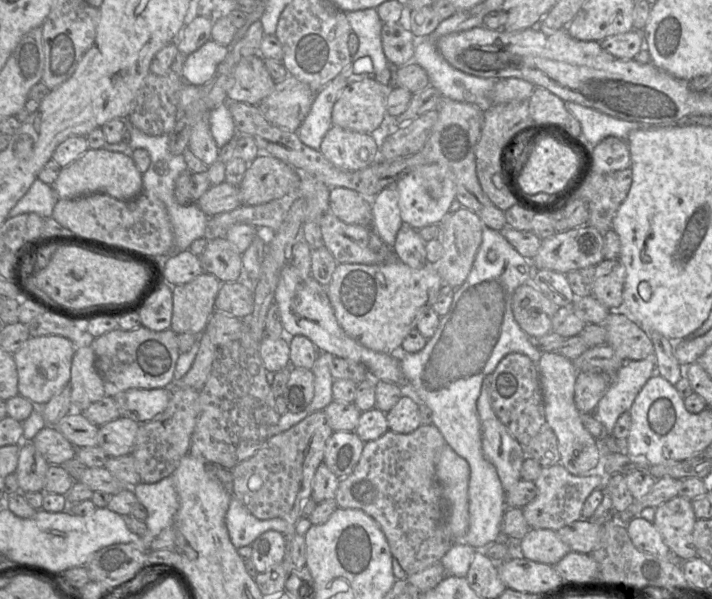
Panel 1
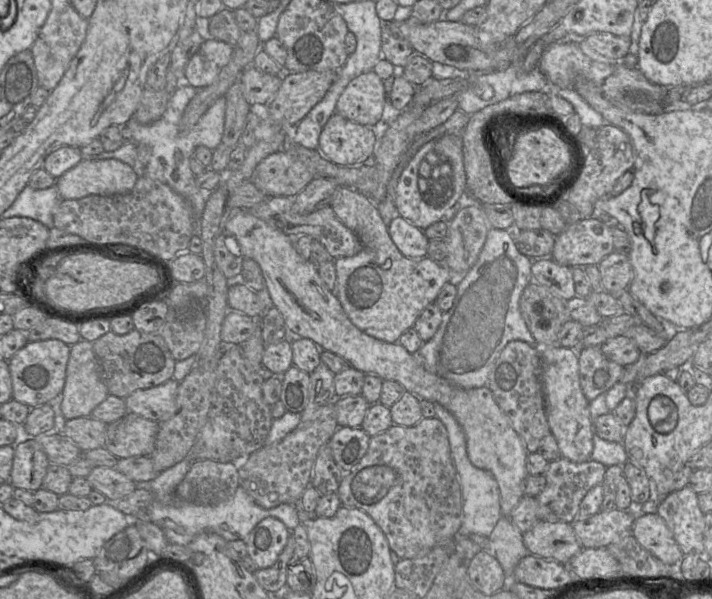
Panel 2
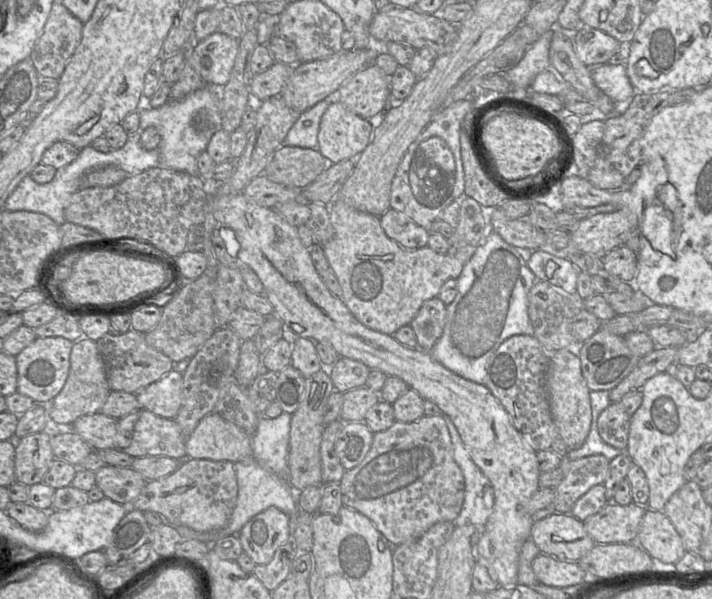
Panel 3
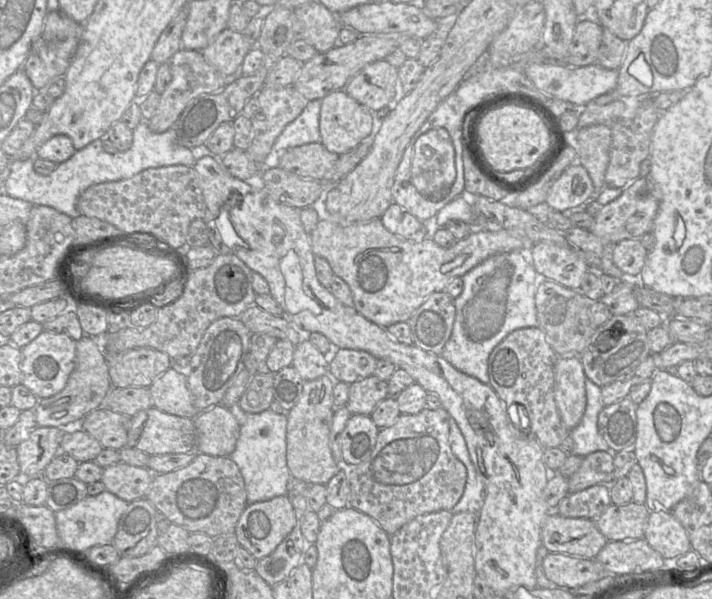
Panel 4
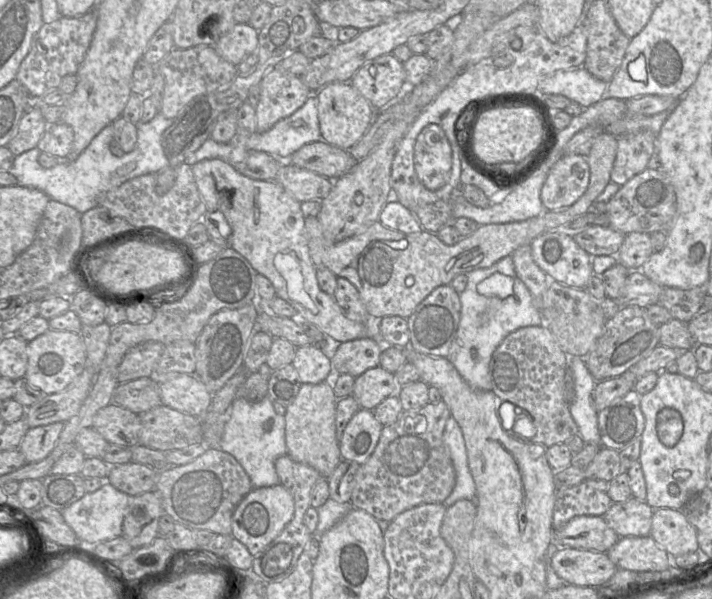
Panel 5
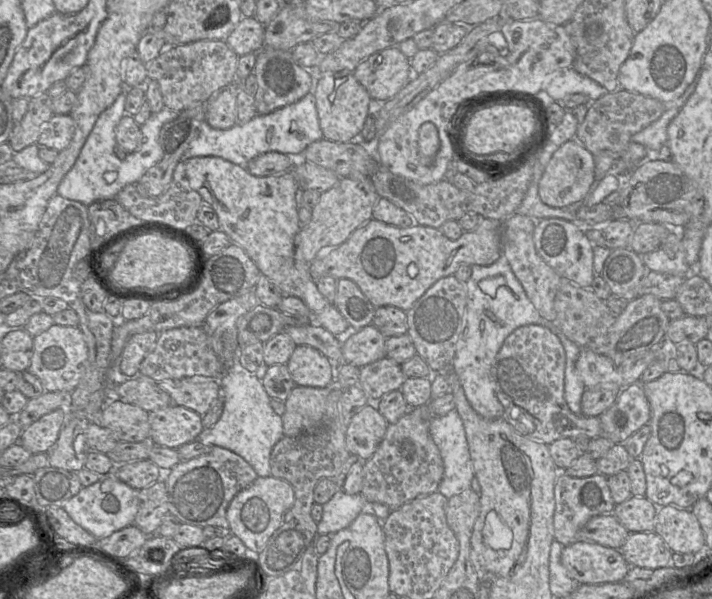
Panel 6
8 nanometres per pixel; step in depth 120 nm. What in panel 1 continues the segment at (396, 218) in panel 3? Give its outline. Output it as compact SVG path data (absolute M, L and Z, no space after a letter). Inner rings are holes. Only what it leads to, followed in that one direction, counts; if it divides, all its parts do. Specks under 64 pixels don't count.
M404 224L397 233L393 252L401 262L411 268L420 269L428 263L425 245L426 242L418 230Z

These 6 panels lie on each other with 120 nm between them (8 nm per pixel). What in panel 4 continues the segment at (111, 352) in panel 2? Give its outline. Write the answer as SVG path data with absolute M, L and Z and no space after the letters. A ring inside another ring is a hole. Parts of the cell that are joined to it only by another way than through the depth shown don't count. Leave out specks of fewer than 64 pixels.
M151 347L108 354L107 363L112 387L149 387L173 365L168 354Z

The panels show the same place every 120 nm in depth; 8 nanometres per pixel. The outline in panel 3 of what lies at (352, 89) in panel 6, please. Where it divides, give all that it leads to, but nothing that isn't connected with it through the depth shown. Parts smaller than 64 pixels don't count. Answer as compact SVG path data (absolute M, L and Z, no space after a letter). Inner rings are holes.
M340 101L325 110L319 126L318 147L329 164L356 159L372 140L372 125Z

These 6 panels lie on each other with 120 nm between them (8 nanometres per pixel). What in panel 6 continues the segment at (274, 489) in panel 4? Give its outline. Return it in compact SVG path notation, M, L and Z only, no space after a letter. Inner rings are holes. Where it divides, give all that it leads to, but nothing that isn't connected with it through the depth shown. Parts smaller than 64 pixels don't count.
M228 369L219 378L224 402L223 412L219 420L210 428L203 429L195 441L209 446L220 446L233 451L247 461L258 476L271 476L270 454L274 445L284 437L282 417L271 407L271 398L255 374L244 369Z

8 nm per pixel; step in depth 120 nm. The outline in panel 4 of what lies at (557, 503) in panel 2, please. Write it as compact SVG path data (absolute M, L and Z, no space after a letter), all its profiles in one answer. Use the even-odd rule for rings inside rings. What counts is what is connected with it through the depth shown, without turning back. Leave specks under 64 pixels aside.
M596 451L583 458L578 470L568 478L569 494L597 484L612 484L614 453Z

